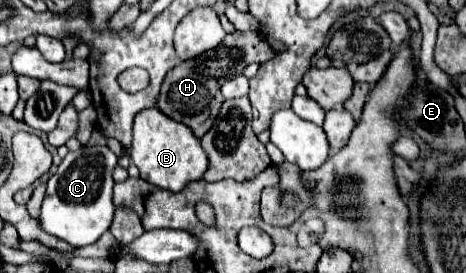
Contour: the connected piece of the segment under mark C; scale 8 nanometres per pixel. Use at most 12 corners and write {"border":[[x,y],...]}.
{"border":[[108,146],[68,152],[40,224],[82,248],[114,220]]}

